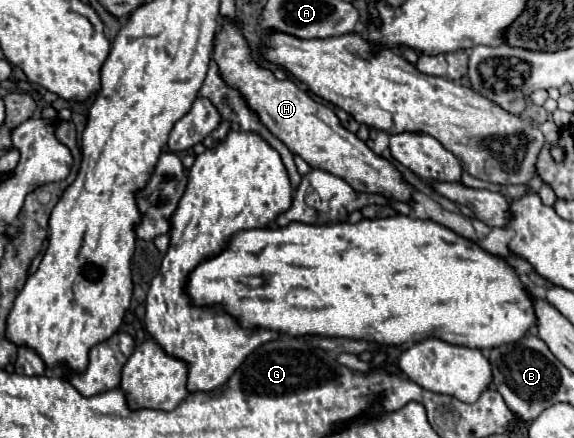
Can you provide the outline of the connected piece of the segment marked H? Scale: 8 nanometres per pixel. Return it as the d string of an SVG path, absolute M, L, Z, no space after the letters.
M227 25L219 29L215 37L213 57L219 65L219 73L223 75L223 79L243 93L261 123L267 125L273 135L277 135L295 155L305 159L311 167L329 171L345 179L355 191L379 193L383 197L393 197L403 203L411 201L415 189L403 179L397 167L389 159L373 153L357 135L343 129L337 123L337 115L333 113L333 109L315 103L293 81L277 81L271 71L261 69L253 61L243 35L237 33L237 25Z

